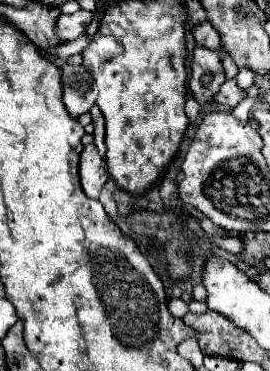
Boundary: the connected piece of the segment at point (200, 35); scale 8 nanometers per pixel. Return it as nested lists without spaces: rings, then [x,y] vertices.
[[[210,22],[196,26],[196,28],[194,28],[194,38],[196,38],[196,44],[202,46],[202,48],[208,48],[208,50],[220,50],[220,52],[222,52],[222,40],[220,40],[220,34],[214,30],[214,26],[212,26]]]

